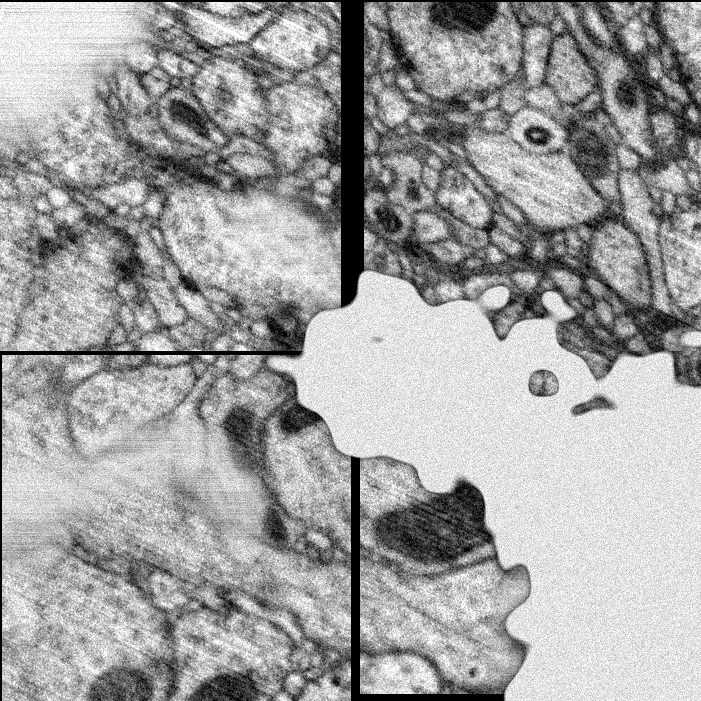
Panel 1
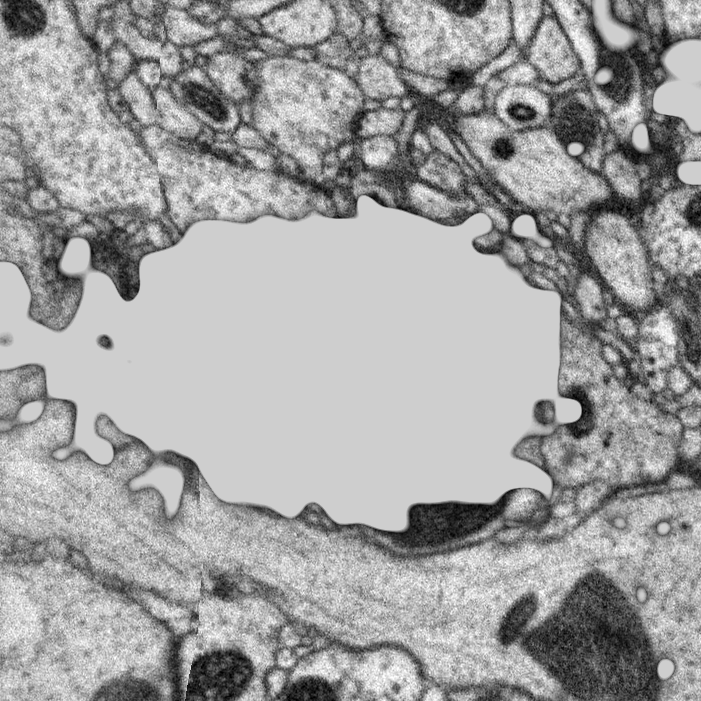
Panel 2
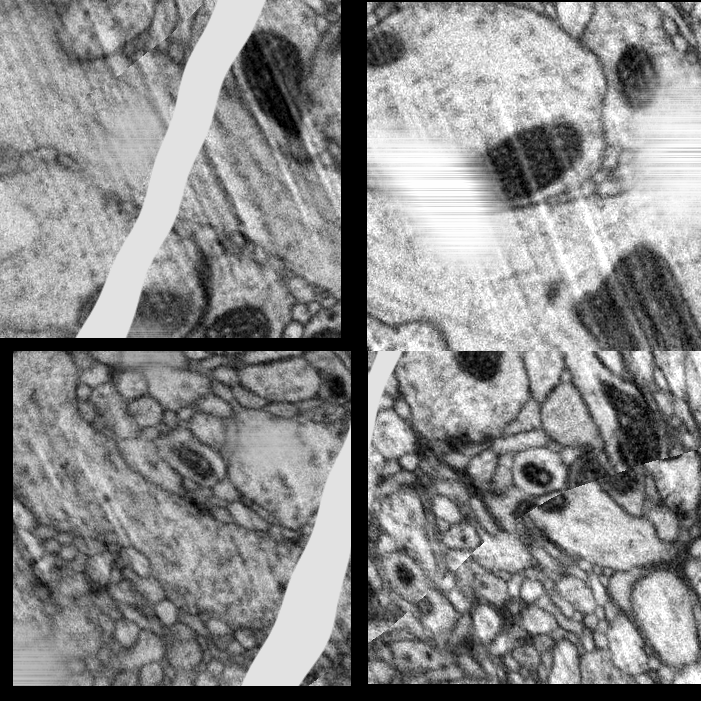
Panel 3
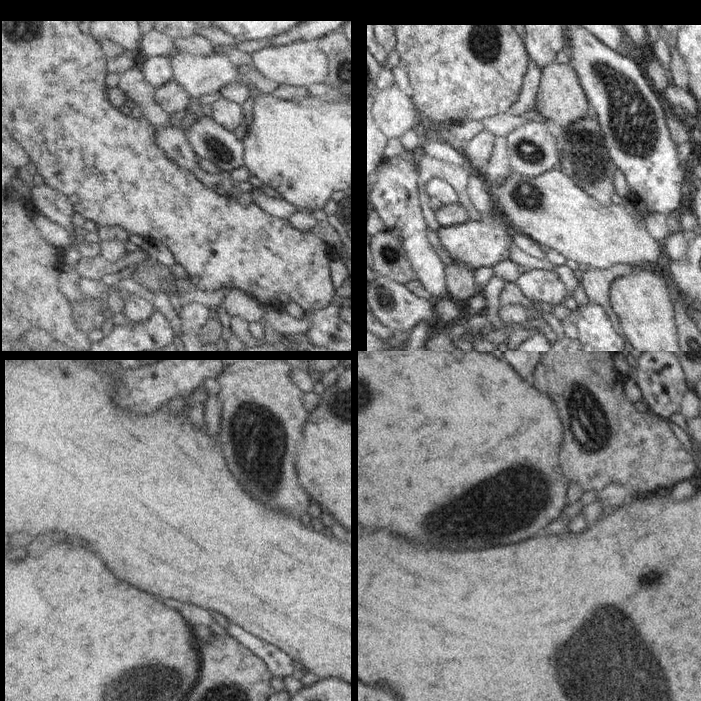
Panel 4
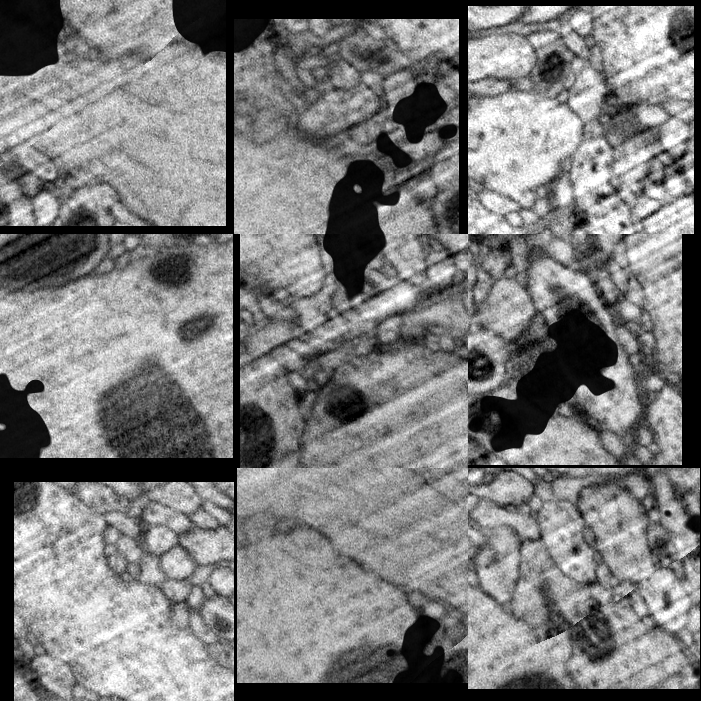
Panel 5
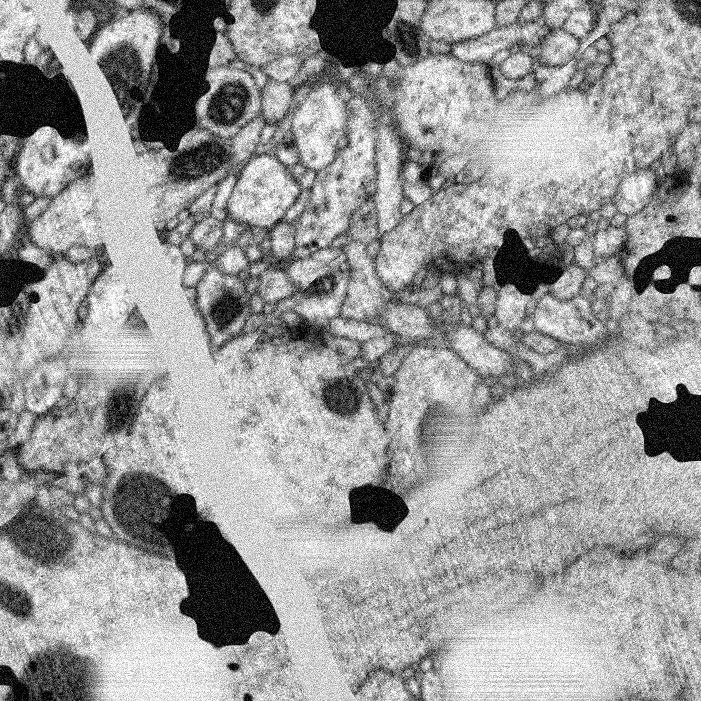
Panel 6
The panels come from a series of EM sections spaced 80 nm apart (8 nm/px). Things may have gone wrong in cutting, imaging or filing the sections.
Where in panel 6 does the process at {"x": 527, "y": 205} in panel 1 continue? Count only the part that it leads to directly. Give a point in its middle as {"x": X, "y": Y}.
{"x": 153, "y": 186}

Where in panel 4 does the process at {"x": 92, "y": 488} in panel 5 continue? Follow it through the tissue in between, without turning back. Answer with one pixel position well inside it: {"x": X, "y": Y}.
{"x": 123, "y": 28}

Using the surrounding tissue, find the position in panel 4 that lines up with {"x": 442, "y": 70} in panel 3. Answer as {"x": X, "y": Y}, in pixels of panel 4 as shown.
{"x": 399, "y": 419}

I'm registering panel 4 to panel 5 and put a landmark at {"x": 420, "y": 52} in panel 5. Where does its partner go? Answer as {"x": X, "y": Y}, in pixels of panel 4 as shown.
{"x": 210, "y": 279}

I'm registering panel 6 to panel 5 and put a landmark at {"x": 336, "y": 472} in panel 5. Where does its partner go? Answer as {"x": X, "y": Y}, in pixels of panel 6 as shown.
{"x": 596, "y": 483}

